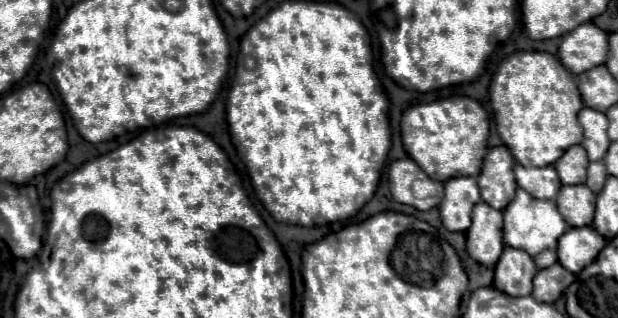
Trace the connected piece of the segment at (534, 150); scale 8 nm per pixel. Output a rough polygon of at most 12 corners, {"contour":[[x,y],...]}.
{"contour":[[514,52],[490,84],[524,168],[580,144],[582,98],[548,52]]}

